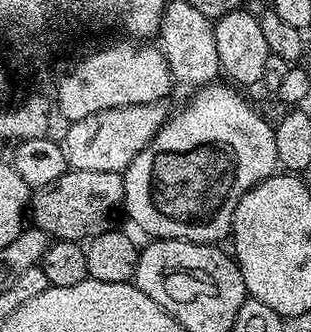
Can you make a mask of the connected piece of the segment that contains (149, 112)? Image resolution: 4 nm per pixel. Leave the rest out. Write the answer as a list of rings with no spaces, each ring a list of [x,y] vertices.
[[[165,101],[149,102],[148,104],[132,104],[124,108],[108,108],[104,112],[96,112],[92,116],[84,116],[80,120],[69,123],[65,128],[66,135],[60,138],[62,151],[66,153],[66,164],[71,170],[84,172],[125,172],[136,160],[136,156],[156,136],[168,117]]]

